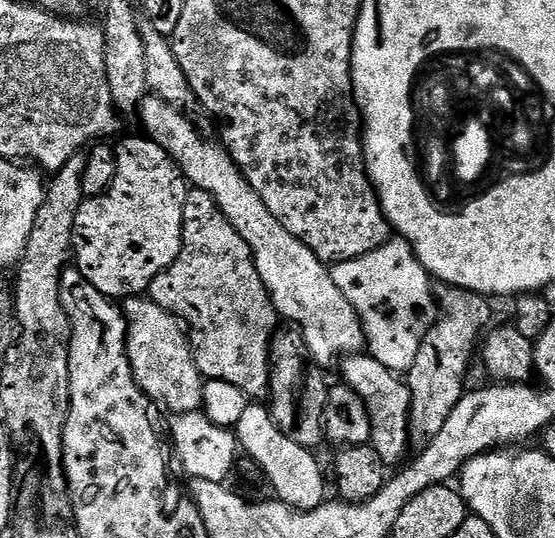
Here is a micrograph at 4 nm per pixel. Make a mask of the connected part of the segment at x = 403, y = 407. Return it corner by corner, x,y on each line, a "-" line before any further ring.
369,353
348,355
338,364
337,370
343,374
342,382
361,401
365,401
365,409
371,422
370,446
381,457
384,465
402,464
403,454
409,448
409,432
411,429
411,391
406,382
396,372
390,371
381,361
377,361

